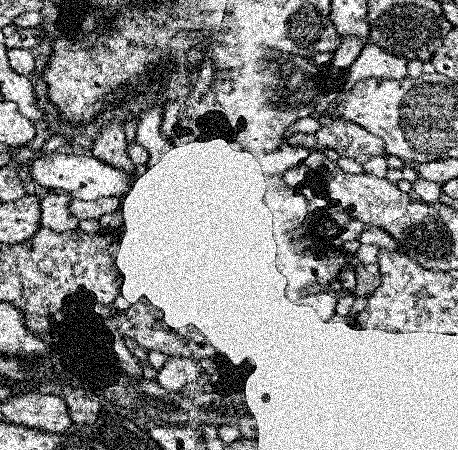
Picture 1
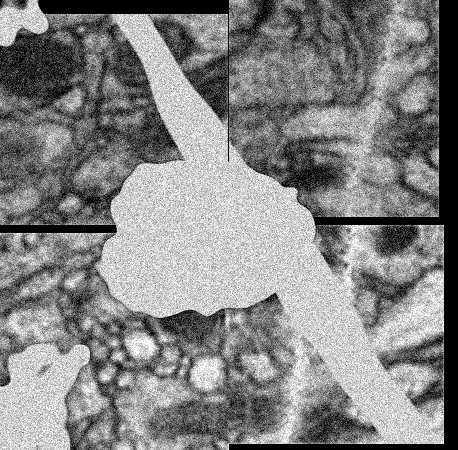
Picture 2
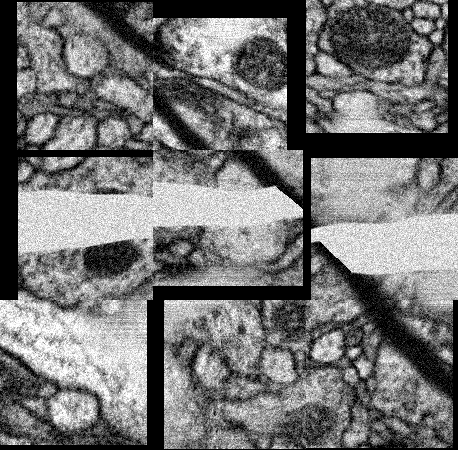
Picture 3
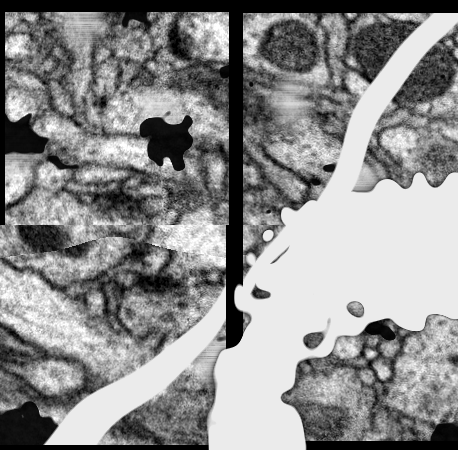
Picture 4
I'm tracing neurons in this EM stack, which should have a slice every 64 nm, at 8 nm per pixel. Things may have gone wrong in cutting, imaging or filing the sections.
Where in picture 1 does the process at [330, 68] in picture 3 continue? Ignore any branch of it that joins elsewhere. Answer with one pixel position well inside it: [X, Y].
[373, 63]

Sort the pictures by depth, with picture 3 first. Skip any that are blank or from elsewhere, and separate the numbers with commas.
3, 4, 2, 1

